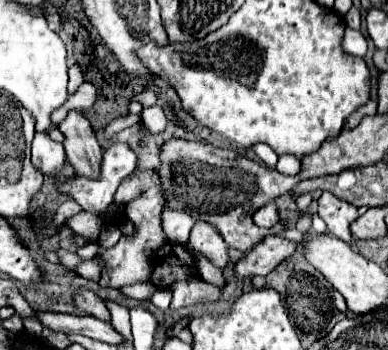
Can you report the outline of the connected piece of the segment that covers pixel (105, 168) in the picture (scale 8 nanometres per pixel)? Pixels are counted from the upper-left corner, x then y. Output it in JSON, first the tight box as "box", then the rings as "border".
{"box":[53,143,137,215],"border":[[[115,143],[111,145],[109,149],[103,151],[103,159],[101,159],[101,171],[97,177],[87,177],[87,175],[71,175],[71,177],[65,177],[65,175],[57,175],[53,177],[55,185],[57,185],[57,191],[63,193],[65,197],[71,197],[75,199],[85,211],[91,211],[95,215],[101,215],[111,203],[113,203],[113,197],[115,197],[115,191],[117,187],[121,185],[121,181],[133,173],[137,165],[137,157],[135,153],[131,151],[131,147],[127,143]]]}

